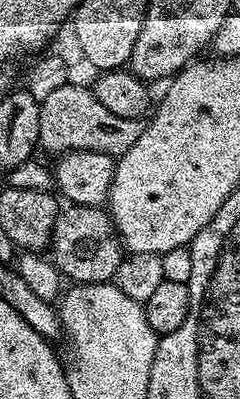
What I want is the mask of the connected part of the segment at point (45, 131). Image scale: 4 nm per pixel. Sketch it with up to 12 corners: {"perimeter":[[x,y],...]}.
{"perimeter":[[68,82],[40,101],[39,146],[119,157],[141,120]]}

